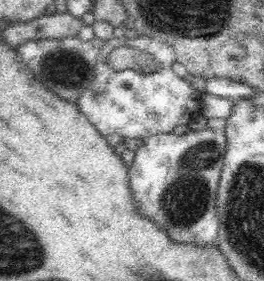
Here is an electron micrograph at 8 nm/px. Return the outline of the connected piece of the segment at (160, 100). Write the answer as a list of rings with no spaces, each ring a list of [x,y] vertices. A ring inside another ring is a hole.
[[[149,36],[112,37],[99,45],[94,84],[77,101],[79,110],[100,135],[120,135],[128,138],[148,138],[161,133],[172,133],[181,125],[190,125],[200,114],[201,93],[192,88],[190,81],[179,78],[173,71],[177,62],[175,51],[168,43]],[[118,47],[130,47],[154,57],[160,63],[156,72],[136,71],[132,68],[116,71],[108,64],[108,57]]]

